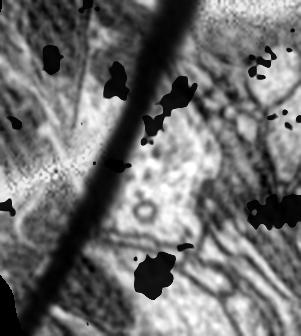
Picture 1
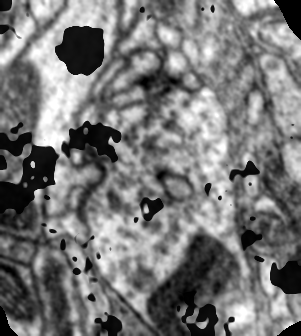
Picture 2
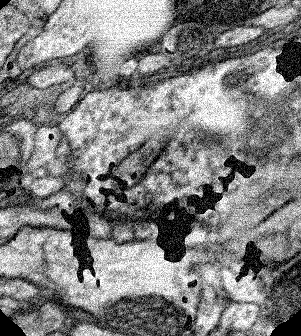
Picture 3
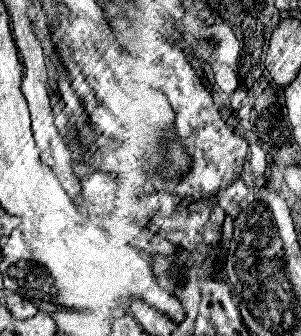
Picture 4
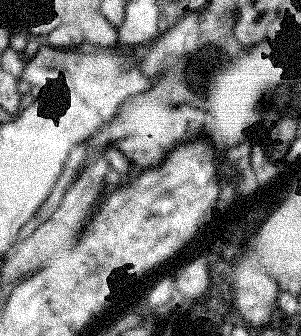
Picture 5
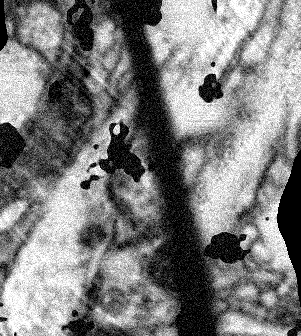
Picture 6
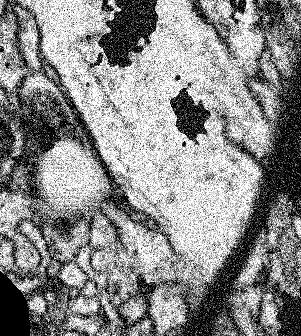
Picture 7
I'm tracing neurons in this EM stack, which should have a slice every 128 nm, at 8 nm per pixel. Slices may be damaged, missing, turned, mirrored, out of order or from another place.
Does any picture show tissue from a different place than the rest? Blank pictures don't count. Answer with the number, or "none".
none

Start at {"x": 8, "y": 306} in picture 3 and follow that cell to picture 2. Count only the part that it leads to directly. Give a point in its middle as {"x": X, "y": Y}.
{"x": 24, "y": 28}

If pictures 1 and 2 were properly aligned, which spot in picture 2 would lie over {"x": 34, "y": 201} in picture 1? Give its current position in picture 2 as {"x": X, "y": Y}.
{"x": 10, "y": 229}

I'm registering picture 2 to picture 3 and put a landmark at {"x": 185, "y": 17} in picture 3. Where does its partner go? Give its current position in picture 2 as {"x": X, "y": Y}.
{"x": 293, "y": 228}

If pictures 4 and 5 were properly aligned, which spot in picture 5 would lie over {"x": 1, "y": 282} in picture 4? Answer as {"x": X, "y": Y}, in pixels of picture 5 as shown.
{"x": 32, "y": 50}

